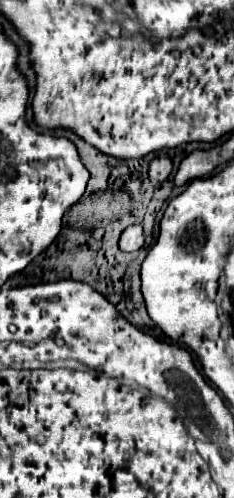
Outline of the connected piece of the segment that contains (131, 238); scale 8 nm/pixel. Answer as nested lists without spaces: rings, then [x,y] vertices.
[[[132,224],[128,226],[122,236],[120,236],[120,250],[124,252],[134,252],[140,250],[144,246],[144,234],[142,234],[142,226],[140,224]]]

